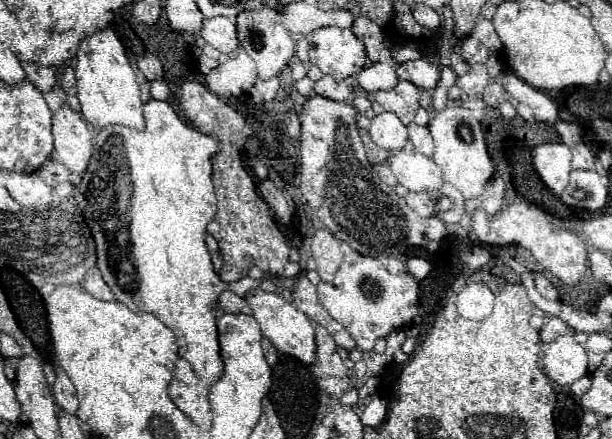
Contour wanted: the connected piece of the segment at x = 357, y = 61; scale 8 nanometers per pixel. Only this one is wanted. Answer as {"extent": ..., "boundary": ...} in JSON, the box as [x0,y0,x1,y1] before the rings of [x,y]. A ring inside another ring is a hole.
{"extent":[309,27,365,81],"boundary":[[[321,27],[309,37],[309,61],[335,81],[357,75],[363,69],[365,51],[351,29]]]}

